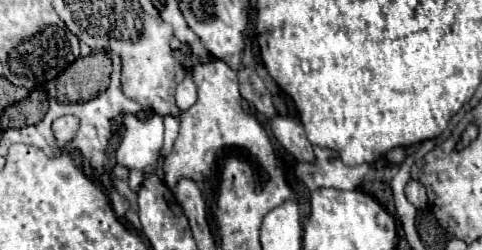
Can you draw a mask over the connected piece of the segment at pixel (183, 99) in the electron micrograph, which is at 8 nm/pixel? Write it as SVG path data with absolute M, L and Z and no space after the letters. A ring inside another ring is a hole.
M187 69L185 79L177 85L175 99L177 99L179 111L187 111L191 105L195 105L195 101L197 101L197 85L195 85L195 81L193 81L191 69Z

